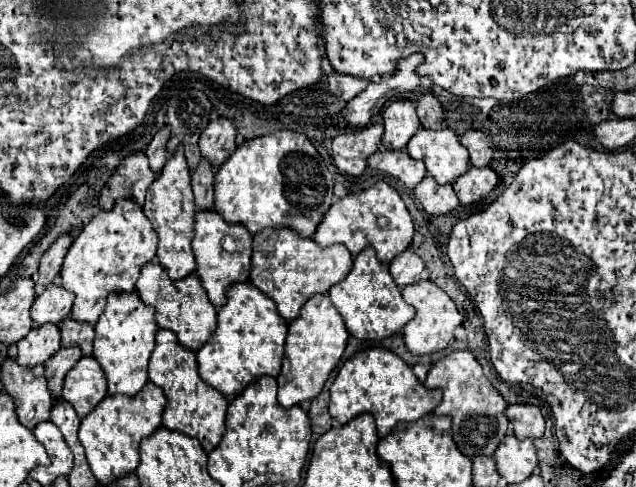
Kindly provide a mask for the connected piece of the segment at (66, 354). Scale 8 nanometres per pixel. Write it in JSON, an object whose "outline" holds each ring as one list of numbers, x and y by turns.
{"outline":[[68,346,68,348,60,348,46,366,46,382,48,382,48,390,52,394,52,402,60,404,64,402,62,398,62,386,64,386,64,378,68,374,68,370,72,370,72,366,80,360,82,352,78,346]]}

